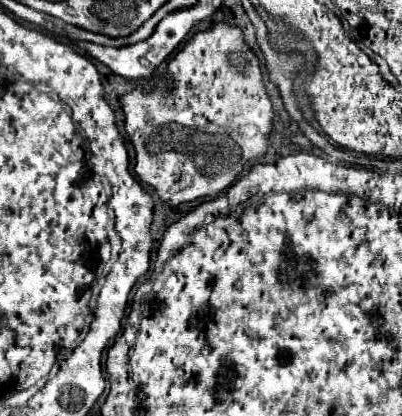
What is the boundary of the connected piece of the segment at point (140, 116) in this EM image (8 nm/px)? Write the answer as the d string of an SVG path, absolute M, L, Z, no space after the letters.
M216 23L210 31L204 31L204 33L198 33L194 35L188 45L168 63L168 75L174 79L172 85L162 85L162 87L154 87L152 91L144 91L144 89L134 89L132 93L120 97L120 103L122 103L122 111L126 115L126 121L124 121L124 129L126 129L126 135L130 137L134 149L136 149L136 175L152 185L156 189L156 193L160 195L162 201L170 203L172 207L178 207L180 203L188 203L188 201L196 201L196 199L204 199L204 197L216 197L218 193L222 193L224 189L228 189L234 179L238 177L238 173L244 169L244 165L250 161L250 159L256 159L256 157L262 157L266 151L268 151L268 133L272 131L272 103L268 99L268 93L262 85L262 75L260 75L260 61L258 57L244 45L242 41L242 33L238 33L238 27L234 25L228 25L228 23Z

